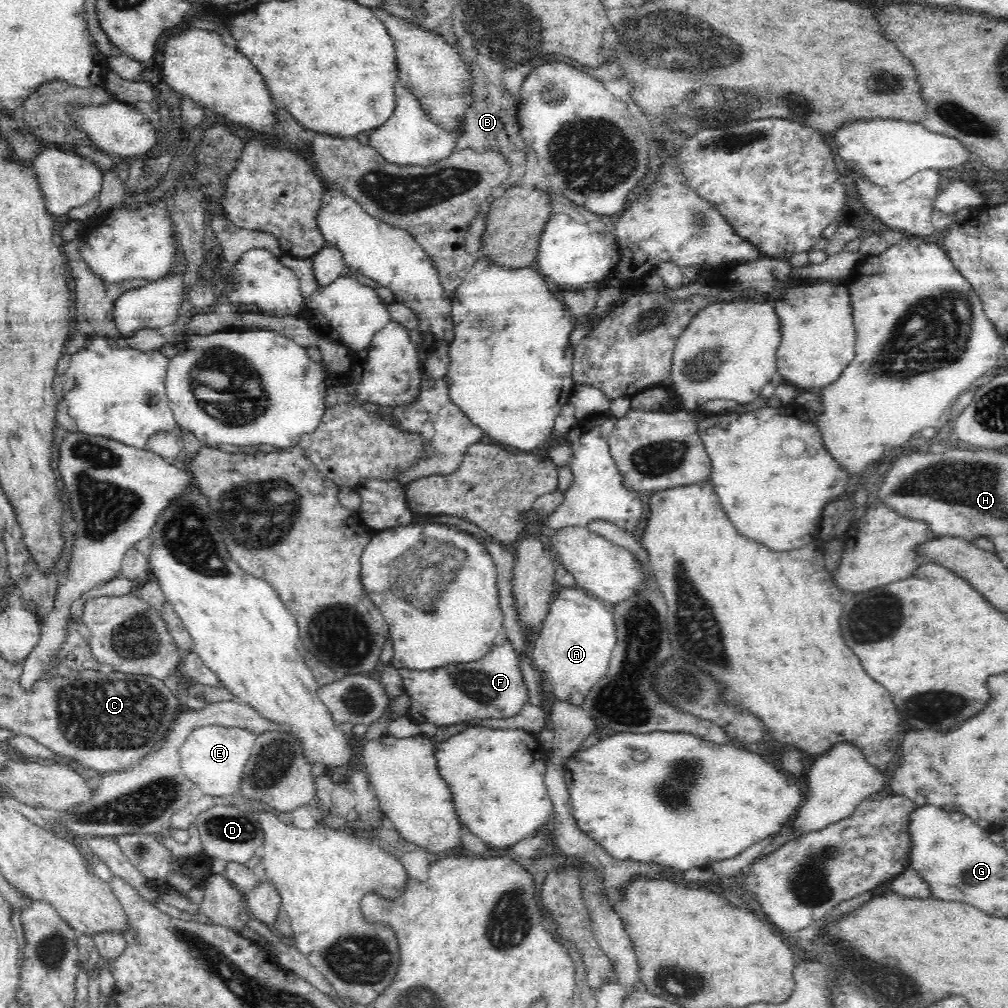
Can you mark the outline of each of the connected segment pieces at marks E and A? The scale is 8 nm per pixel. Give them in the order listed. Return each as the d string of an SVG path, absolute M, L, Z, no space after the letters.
M208 724L196 728L187 736L179 750L183 774L195 785L198 794L214 797L232 797L241 791L244 770L251 758L257 735L246 728L226 728Z
M578 586L557 588L554 600L549 606L549 613L544 619L542 630L540 630L539 636L533 640L530 648L531 662L542 676L544 694L553 694L570 704L581 705L588 690L606 674L616 643L616 623L614 613L609 605L588 596Z

